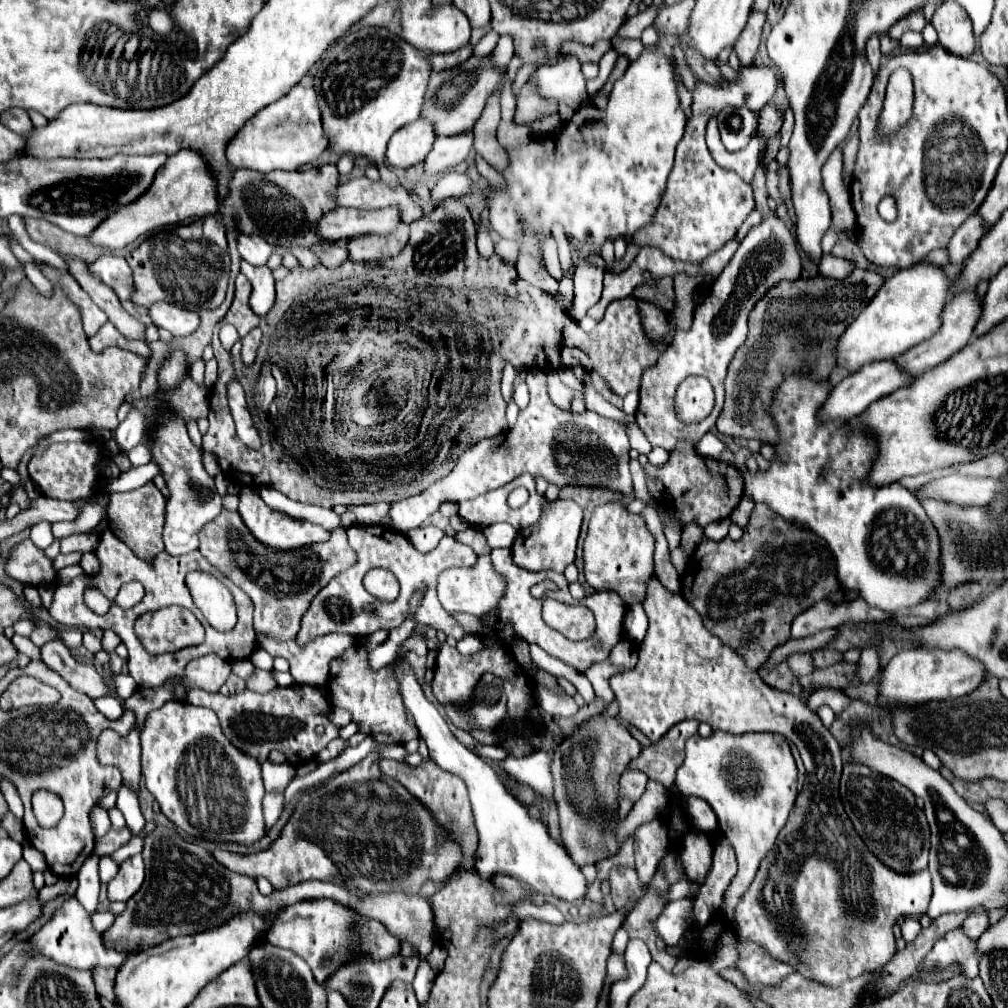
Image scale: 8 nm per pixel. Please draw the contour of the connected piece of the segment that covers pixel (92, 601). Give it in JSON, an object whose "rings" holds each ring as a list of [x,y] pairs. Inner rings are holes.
{"rings":[[[87,587],[87,589],[85,589],[85,605],[87,605],[91,611],[105,613],[107,607],[109,607],[109,601],[101,595],[101,591],[97,591],[97,587]]]}

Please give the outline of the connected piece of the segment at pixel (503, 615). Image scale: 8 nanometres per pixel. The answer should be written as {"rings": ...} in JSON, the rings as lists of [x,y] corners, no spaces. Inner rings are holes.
{"rings":[[[493,549],[491,553],[491,559],[493,559],[493,567],[495,571],[499,571],[501,575],[507,577],[509,581],[509,587],[505,591],[505,597],[501,599],[499,607],[493,609],[491,613],[483,615],[483,621],[487,621],[491,627],[495,629],[503,629],[505,623],[513,623],[515,627],[515,633],[519,637],[523,637],[527,643],[537,643],[541,649],[545,649],[549,655],[561,659],[565,665],[571,665],[575,667],[579,673],[585,673],[591,663],[597,663],[597,661],[605,661],[611,653],[611,649],[621,641],[621,631],[623,631],[623,615],[625,615],[625,603],[621,603],[621,597],[615,593],[615,591],[595,591],[591,595],[587,595],[583,601],[571,597],[569,593],[569,583],[565,579],[563,573],[555,573],[555,571],[541,571],[541,573],[531,573],[531,571],[525,571],[521,567],[517,567],[513,563],[513,555],[511,555],[511,549]],[[543,579],[553,579],[557,585],[559,585],[559,591],[551,593],[549,597],[561,601],[561,603],[567,603],[567,605],[577,605],[577,603],[583,603],[585,607],[589,607],[595,615],[595,621],[597,621],[597,629],[595,633],[585,639],[585,641],[569,641],[565,635],[553,631],[553,627],[549,627],[545,621],[543,621],[543,615],[541,615],[541,609],[543,609],[543,599],[535,599],[531,597],[529,593],[529,587],[533,583],[539,583]]]}

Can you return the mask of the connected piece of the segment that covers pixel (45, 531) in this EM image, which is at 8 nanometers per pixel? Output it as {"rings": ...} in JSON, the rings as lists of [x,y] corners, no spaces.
{"rings":[[[37,523],[31,527],[31,541],[41,547],[47,549],[53,543],[53,533],[51,533],[51,525],[49,523]]]}

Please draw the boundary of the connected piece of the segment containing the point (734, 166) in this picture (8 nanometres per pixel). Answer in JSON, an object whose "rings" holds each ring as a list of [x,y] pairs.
{"rings":[[[713,117],[707,123],[707,147],[709,147],[711,155],[713,155],[713,159],[717,161],[717,165],[735,171],[739,177],[743,177],[745,183],[753,183],[753,175],[755,175],[755,169],[759,165],[759,155],[761,155],[761,151],[765,147],[765,141],[763,139],[759,139],[755,135],[745,149],[735,151],[735,153],[729,153],[723,147],[721,139],[719,139],[717,117]]]}

